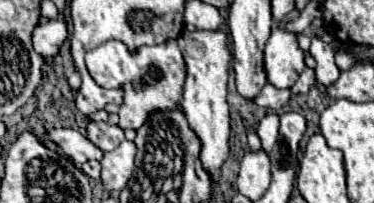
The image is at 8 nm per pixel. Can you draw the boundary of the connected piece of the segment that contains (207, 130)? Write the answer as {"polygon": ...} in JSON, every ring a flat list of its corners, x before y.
{"polygon":[[223,29,217,31,183,31,181,37,177,39,185,65,187,65,187,79,185,79,185,91,183,91,183,101,181,109,187,115,187,121,191,129,197,133,201,139,201,161,203,167,211,173,213,181,217,183,219,179,219,167,225,163,229,155,229,105,225,101,227,97,227,79,229,79,229,63,231,63,231,51,229,51,229,37]]}

